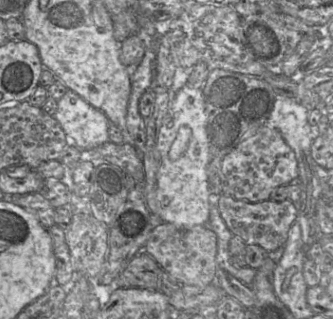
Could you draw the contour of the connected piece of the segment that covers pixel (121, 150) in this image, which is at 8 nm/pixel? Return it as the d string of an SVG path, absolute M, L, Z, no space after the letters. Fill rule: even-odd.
M109 141L95 149L81 152L81 161L91 161L94 167L100 164L114 165L125 175L132 175L138 182L144 181L144 165L138 150L132 145Z

